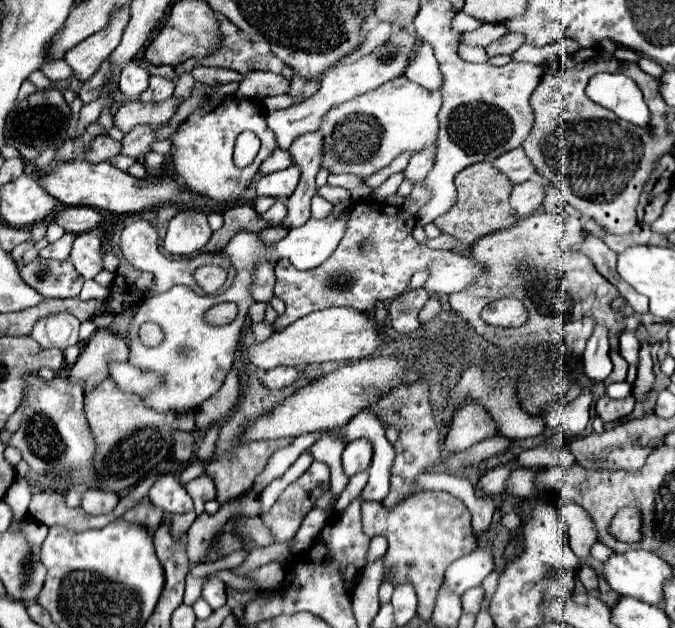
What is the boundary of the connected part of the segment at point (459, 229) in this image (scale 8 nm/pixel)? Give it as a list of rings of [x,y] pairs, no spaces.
[[[480,162],[480,164],[472,164],[468,168],[464,168],[458,176],[456,176],[456,190],[458,190],[458,198],[456,204],[442,216],[438,216],[434,220],[434,224],[440,228],[440,232],[450,234],[456,238],[456,252],[464,252],[466,248],[470,248],[476,238],[490,234],[494,230],[504,230],[508,226],[514,226],[518,216],[510,206],[511,182],[500,174],[496,168],[492,168],[492,164],[488,162]]]

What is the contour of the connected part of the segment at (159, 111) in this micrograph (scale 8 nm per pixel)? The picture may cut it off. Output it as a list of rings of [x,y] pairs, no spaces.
[[[168,98],[164,102],[124,102],[118,112],[114,114],[114,126],[120,128],[124,134],[132,130],[134,126],[156,126],[168,122],[178,108],[178,102],[174,98]]]

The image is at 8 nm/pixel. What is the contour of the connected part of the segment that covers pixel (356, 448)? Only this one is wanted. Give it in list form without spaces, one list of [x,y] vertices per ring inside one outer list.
[[[358,438],[346,444],[344,454],[342,454],[342,464],[344,464],[344,472],[348,476],[354,476],[356,472],[362,472],[364,468],[370,466],[372,460],[372,444],[366,438]]]

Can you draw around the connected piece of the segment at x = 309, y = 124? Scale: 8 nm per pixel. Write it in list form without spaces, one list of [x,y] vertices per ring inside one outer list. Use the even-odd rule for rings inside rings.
[[[396,28],[392,32],[392,36],[388,38],[386,44],[378,46],[374,52],[370,52],[368,56],[352,62],[352,64],[340,64],[336,66],[334,70],[330,70],[324,78],[322,78],[322,86],[320,90],[310,96],[308,100],[296,104],[296,106],[290,106],[290,108],[284,108],[284,110],[274,110],[274,112],[266,112],[266,124],[268,128],[272,128],[272,132],[276,134],[276,140],[278,140],[278,146],[282,150],[286,150],[300,134],[304,132],[314,132],[320,128],[320,122],[324,120],[324,114],[368,90],[374,90],[376,86],[392,80],[392,78],[398,78],[404,74],[410,58],[412,58],[412,52],[414,52],[414,46],[418,44],[418,34],[412,30],[412,28]]]

